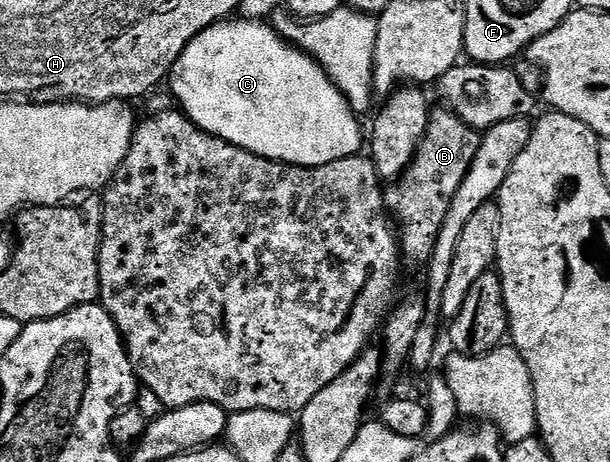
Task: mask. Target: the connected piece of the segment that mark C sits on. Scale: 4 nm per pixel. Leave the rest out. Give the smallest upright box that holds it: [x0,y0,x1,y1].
[166,18,366,168]

